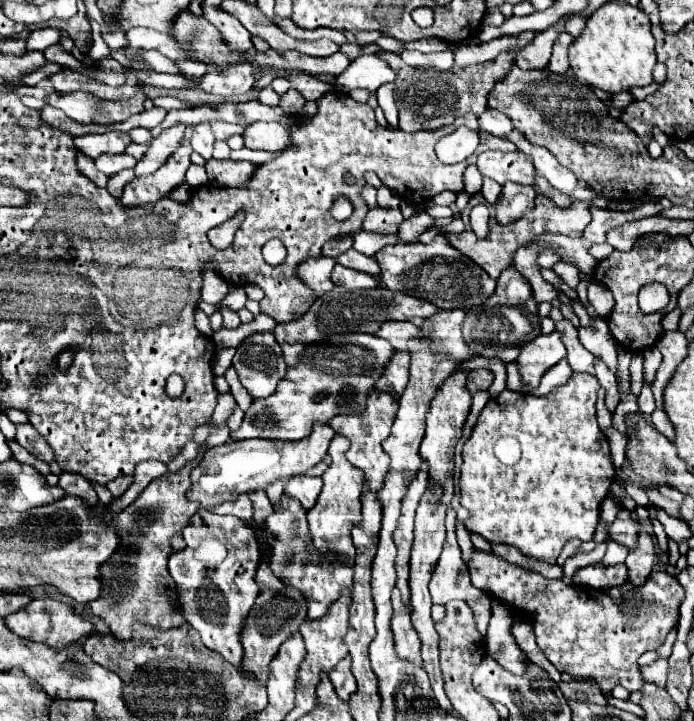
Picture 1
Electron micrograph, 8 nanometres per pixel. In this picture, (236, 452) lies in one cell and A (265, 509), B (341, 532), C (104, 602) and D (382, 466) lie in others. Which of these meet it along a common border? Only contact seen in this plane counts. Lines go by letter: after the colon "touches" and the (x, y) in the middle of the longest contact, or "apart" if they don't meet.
A: touches (257, 491)
B: touches (329, 443)
C: touches (192, 481)
D: touches (332, 427)

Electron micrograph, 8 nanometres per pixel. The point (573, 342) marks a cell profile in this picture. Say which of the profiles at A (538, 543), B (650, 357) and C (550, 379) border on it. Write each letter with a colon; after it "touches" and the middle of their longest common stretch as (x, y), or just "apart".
A: touches (583, 371)
B: apart
C: touches (568, 364)

